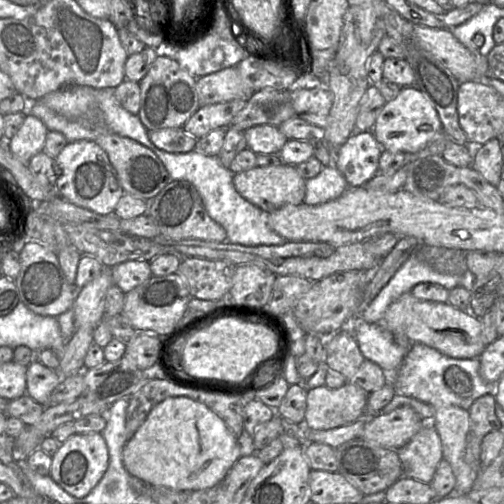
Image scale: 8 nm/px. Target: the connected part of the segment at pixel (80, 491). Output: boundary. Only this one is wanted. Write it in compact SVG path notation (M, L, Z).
M74 433L60 444L52 455L49 476L67 493L76 497L87 496L98 484L108 468L109 452L102 433Z

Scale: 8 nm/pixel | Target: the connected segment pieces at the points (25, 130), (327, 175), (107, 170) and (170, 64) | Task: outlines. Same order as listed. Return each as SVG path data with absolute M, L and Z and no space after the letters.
M26 113L19 130L9 141L11 152L23 163L43 150L48 128L36 116Z
M335 165L322 167L320 173L314 178L305 181L305 197L303 202L307 205L318 205L340 197L348 188L348 183Z
M94 140L68 142L55 158L55 162L58 195L72 204L98 214L114 213L118 201L125 192L107 153Z
M158 56L139 82L140 109L138 117L148 131L182 128L199 106L196 78L169 56Z

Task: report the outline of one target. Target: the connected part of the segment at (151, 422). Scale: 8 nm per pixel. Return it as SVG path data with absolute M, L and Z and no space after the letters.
M169 397L155 405L122 451L124 467L151 486L175 491L217 486L241 457L236 436L205 404L187 397Z

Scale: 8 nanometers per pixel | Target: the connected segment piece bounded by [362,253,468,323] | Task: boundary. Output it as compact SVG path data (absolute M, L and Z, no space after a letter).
M413 253L366 308L362 320L367 323L381 323L387 308L402 294L410 292L415 285L422 282L438 284L448 290L468 284L466 277L440 273Z

